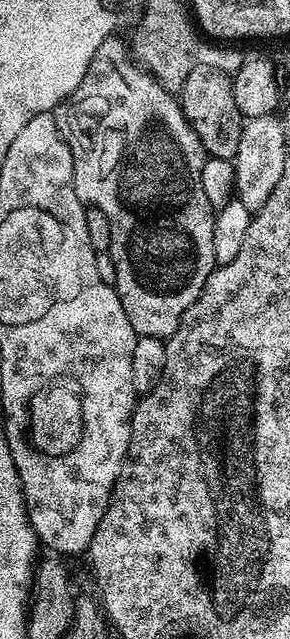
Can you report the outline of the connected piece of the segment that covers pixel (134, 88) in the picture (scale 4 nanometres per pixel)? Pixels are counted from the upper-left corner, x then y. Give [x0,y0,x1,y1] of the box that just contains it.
[52,36,216,340]

